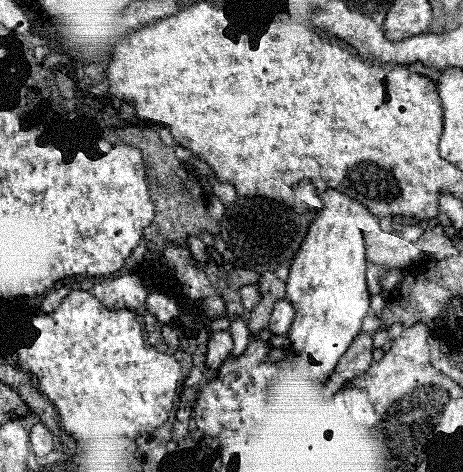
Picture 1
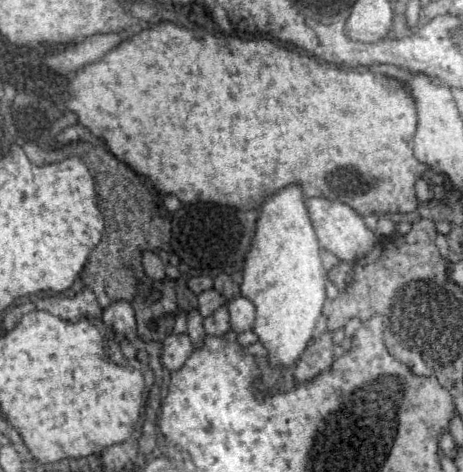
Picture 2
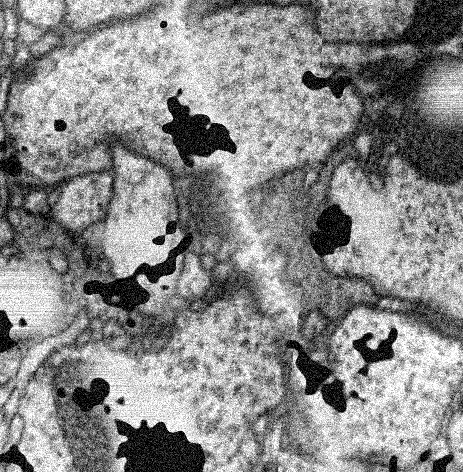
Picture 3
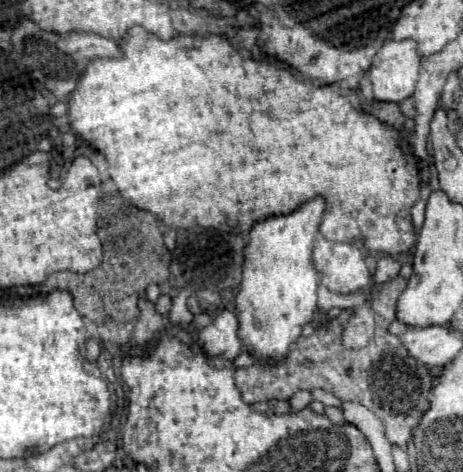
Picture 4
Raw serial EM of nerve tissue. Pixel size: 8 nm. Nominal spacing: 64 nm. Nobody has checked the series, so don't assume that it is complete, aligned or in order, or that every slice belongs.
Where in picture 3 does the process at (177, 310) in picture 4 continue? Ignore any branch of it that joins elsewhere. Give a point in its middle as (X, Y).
(242, 259)

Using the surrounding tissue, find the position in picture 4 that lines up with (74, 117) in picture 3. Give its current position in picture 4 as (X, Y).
(354, 184)

